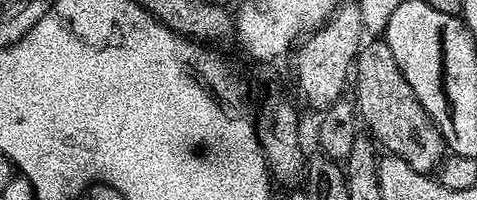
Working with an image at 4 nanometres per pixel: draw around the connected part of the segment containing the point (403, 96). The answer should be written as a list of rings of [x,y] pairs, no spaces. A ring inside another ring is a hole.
[[[373,37],[357,53],[357,62],[351,72],[352,102],[360,122],[369,126],[368,134],[391,155],[398,155],[411,169],[424,175],[436,172],[447,154],[441,130],[431,121],[427,109],[415,97],[415,89],[407,85],[407,77],[399,69],[384,38]]]

